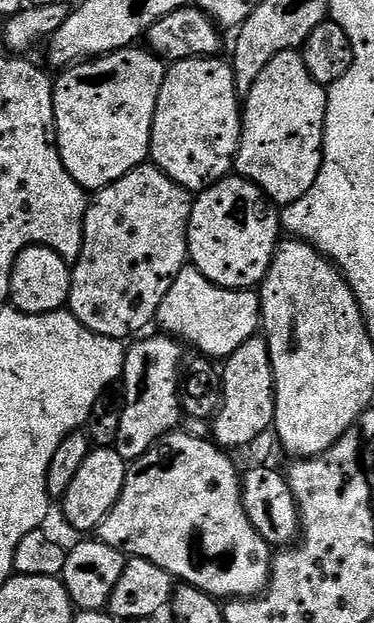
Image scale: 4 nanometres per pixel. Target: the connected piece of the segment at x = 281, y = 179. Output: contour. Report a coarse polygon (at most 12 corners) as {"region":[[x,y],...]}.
{"region":[[296,50],[244,95],[235,170],[284,208],[321,167],[327,90]]}

